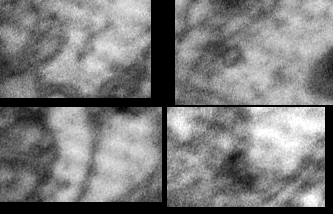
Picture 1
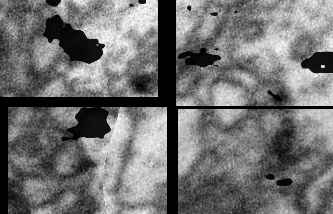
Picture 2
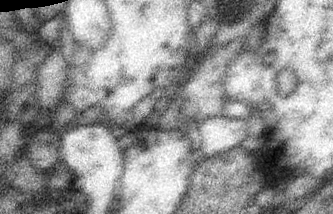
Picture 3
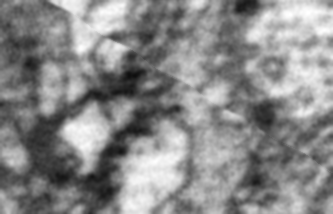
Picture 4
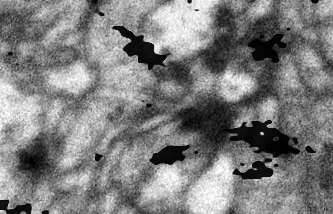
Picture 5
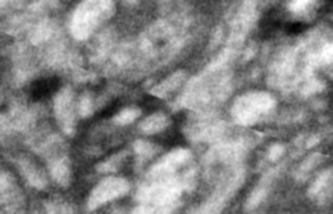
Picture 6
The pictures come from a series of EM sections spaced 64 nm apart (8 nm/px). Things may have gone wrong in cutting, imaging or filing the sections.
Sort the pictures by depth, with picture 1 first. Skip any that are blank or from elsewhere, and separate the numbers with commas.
1, 2, 3, 4, 5, 6

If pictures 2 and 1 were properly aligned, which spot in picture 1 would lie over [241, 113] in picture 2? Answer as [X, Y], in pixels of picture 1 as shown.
[199, 131]

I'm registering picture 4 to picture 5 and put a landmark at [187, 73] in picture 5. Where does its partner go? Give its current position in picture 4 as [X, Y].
[140, 130]

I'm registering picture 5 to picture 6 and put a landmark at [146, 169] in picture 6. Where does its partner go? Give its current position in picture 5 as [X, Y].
[189, 43]

